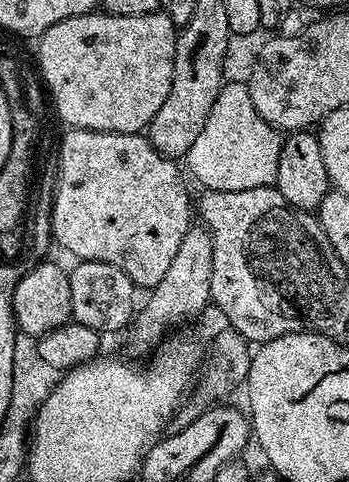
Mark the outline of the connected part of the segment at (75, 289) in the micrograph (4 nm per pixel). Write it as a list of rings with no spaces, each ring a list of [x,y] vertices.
[[[83,260],[77,261],[75,263],[76,267],[71,267],[68,279],[70,280],[70,304],[72,305],[72,316],[71,321],[77,322],[78,324],[86,324],[86,328],[94,328],[97,332],[102,336],[108,336],[108,334],[112,334],[115,330],[120,330],[129,325],[133,321],[134,311],[138,306],[138,298],[136,302],[136,294],[138,294],[137,287],[132,285],[132,281],[130,280],[130,276],[126,276],[126,272],[122,272],[122,268],[114,268],[114,264],[102,264],[101,262],[85,262]]]

